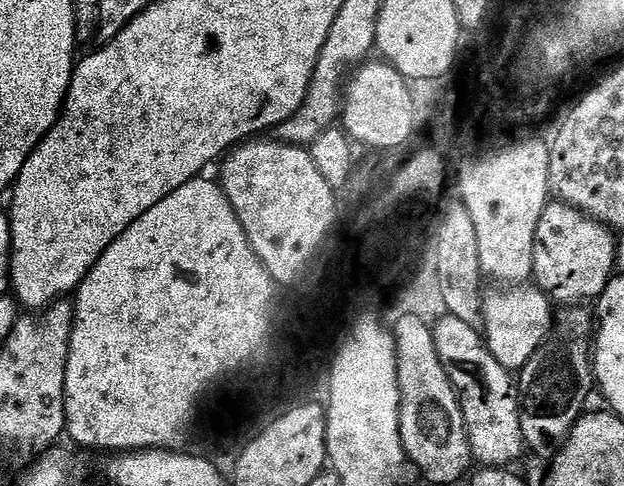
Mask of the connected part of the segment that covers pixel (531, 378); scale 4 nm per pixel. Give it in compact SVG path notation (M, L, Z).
M564 307L555 314L554 336L545 341L534 355L518 370L518 396L520 398L520 422L522 439L527 452L537 453L545 459L553 456L554 450L563 445L576 420L585 412L584 401L594 389L594 374L590 362L590 338L594 333L594 317L584 307Z

